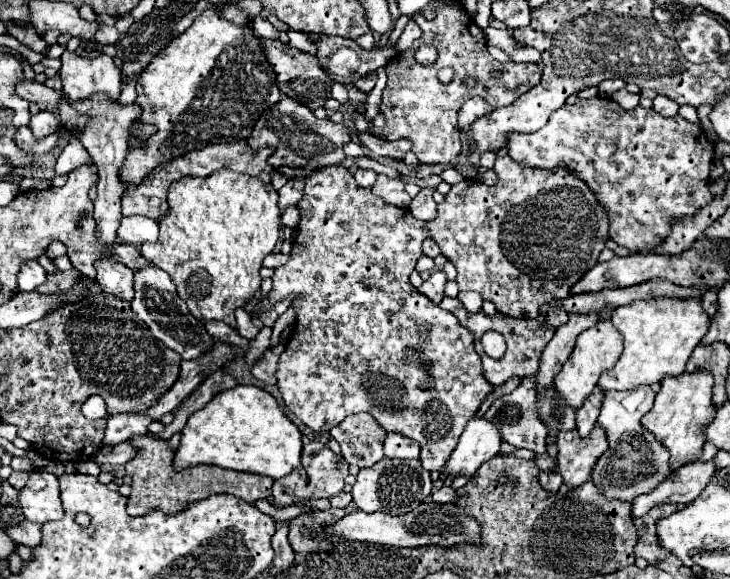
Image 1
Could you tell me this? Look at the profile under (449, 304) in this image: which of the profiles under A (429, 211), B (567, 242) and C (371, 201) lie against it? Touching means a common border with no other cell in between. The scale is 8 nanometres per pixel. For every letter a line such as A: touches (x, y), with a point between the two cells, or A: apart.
A: apart
B: touches (528, 317)
C: touches (473, 340)

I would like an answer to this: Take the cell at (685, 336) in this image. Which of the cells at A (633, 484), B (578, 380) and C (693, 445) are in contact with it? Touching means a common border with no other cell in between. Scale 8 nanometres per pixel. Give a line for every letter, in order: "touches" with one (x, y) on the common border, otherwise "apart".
A: touches (626, 390)
B: touches (621, 350)
C: touches (672, 376)

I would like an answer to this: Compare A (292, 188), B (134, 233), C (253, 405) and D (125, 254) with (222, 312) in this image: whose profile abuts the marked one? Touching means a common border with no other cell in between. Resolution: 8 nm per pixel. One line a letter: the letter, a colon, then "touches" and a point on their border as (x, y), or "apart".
A: touches (278, 202)
B: touches (152, 241)
C: apart
D: touches (144, 258)

